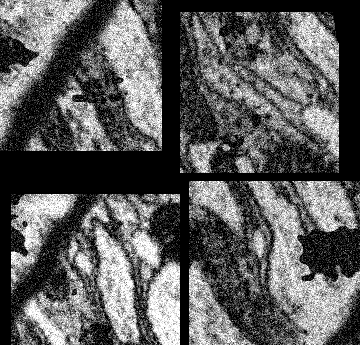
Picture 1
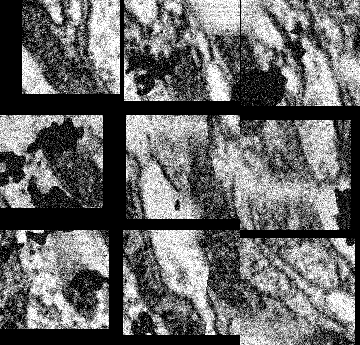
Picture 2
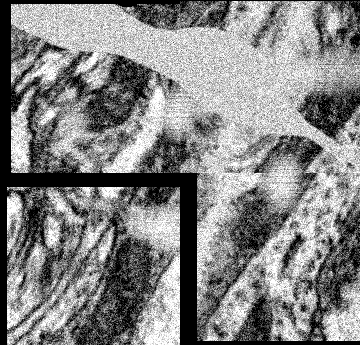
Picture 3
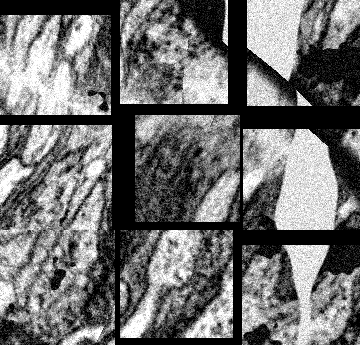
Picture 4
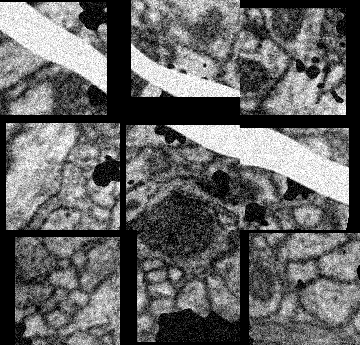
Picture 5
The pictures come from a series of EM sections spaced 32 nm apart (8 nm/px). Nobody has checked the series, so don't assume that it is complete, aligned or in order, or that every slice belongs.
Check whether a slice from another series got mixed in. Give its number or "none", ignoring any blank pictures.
5

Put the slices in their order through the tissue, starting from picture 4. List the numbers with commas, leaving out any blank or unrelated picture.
4, 2, 1, 3

